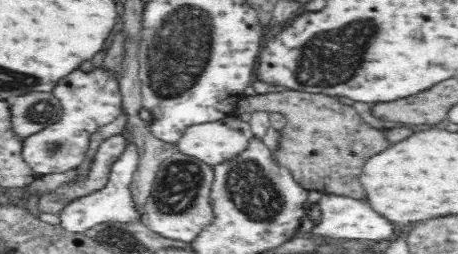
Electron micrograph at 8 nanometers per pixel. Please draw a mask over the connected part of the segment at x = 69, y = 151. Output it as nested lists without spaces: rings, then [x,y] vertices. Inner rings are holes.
[[[95,69],[93,73],[75,71],[75,75],[69,75],[69,79],[65,79],[61,87],[55,87],[53,93],[60,101],[61,116],[55,123],[20,139],[21,158],[37,177],[49,173],[67,173],[79,167],[85,159],[91,134],[121,115],[118,82],[101,69]]]

